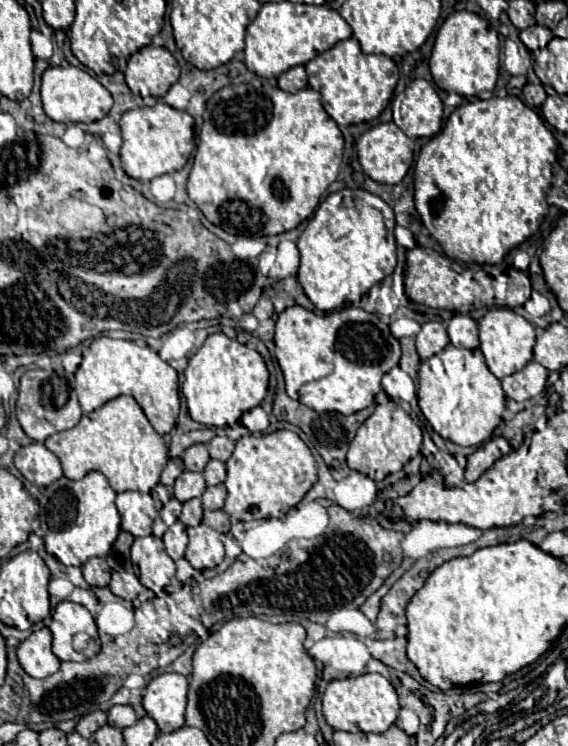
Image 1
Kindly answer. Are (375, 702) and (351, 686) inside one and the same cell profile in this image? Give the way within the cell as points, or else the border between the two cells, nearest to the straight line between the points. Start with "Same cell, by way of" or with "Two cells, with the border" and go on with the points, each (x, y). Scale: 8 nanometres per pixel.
Same cell, by way of (363, 690)

